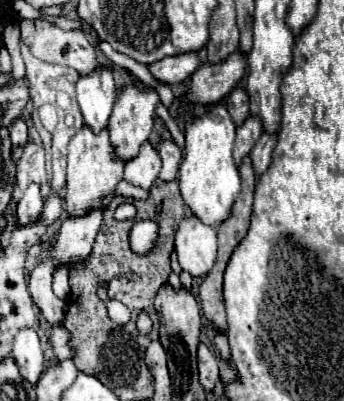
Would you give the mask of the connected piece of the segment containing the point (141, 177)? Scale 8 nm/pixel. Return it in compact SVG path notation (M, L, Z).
M146 142L140 148L140 154L134 160L126 162L124 180L144 190L150 190L150 186L158 178L158 172L160 172L160 158L156 158L156 148L152 148L150 142Z

